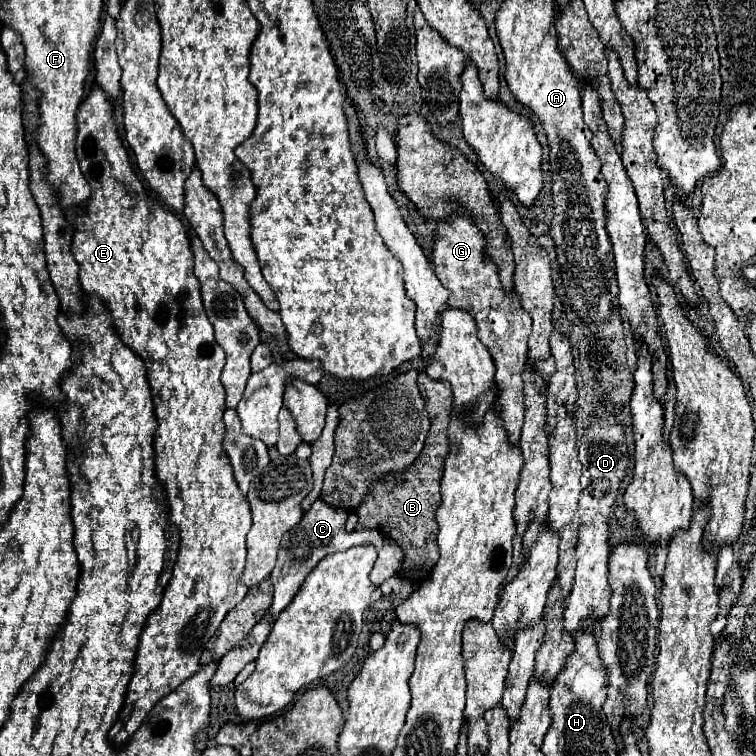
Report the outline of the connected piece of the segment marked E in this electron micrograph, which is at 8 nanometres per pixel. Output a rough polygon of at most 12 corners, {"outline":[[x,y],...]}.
{"outline":[[94,87],[80,285],[142,357],[178,561],[110,729],[122,749],[244,599],[250,507],[182,221]]}

